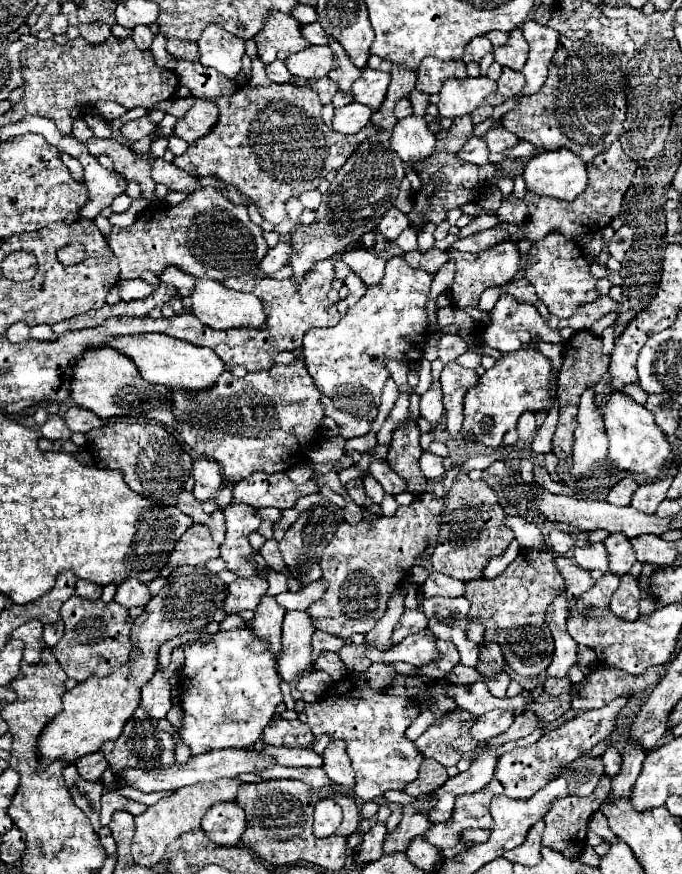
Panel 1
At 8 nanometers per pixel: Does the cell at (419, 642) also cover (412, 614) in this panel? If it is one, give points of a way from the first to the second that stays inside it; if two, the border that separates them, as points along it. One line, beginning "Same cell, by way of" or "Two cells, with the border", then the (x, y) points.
Two cells, with the border (393, 644), (397, 644), (397, 642), (402, 641), (402, 639), (405, 639), (408, 635), (413, 635), (414, 633), (425, 631), (428, 628)

